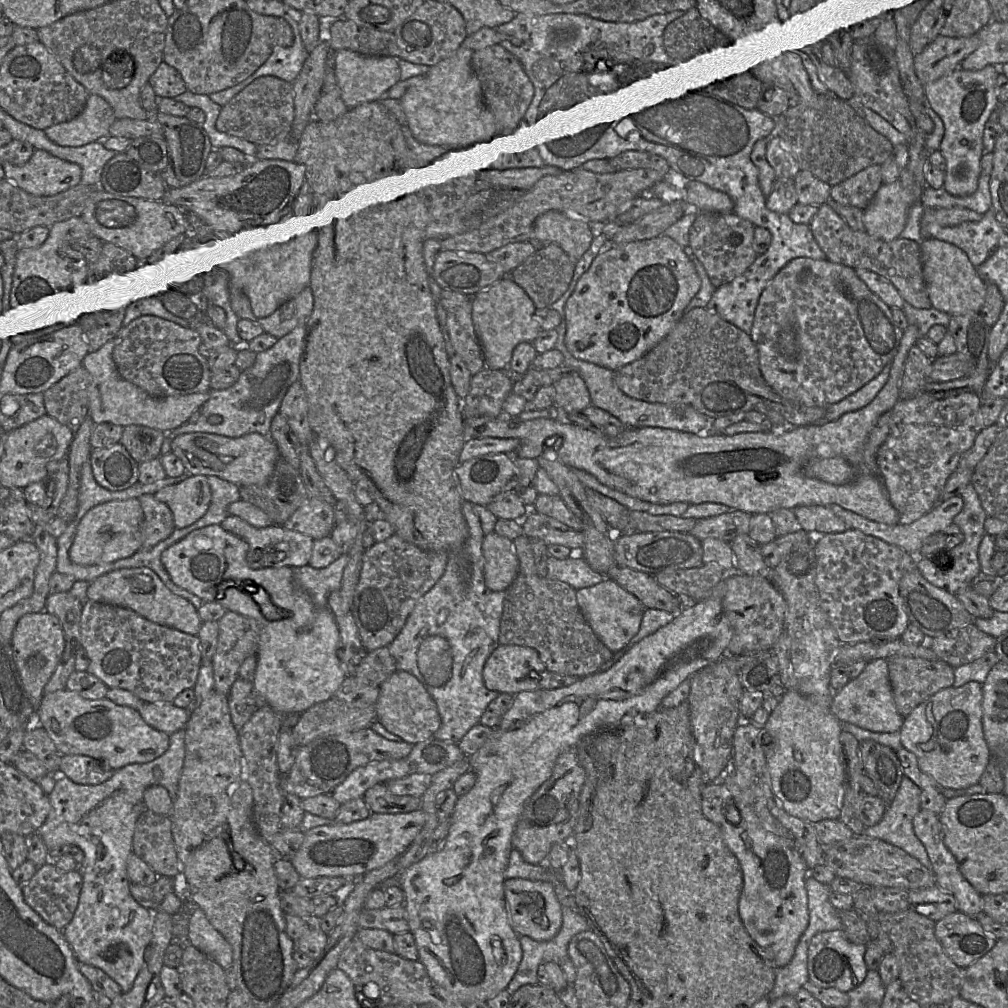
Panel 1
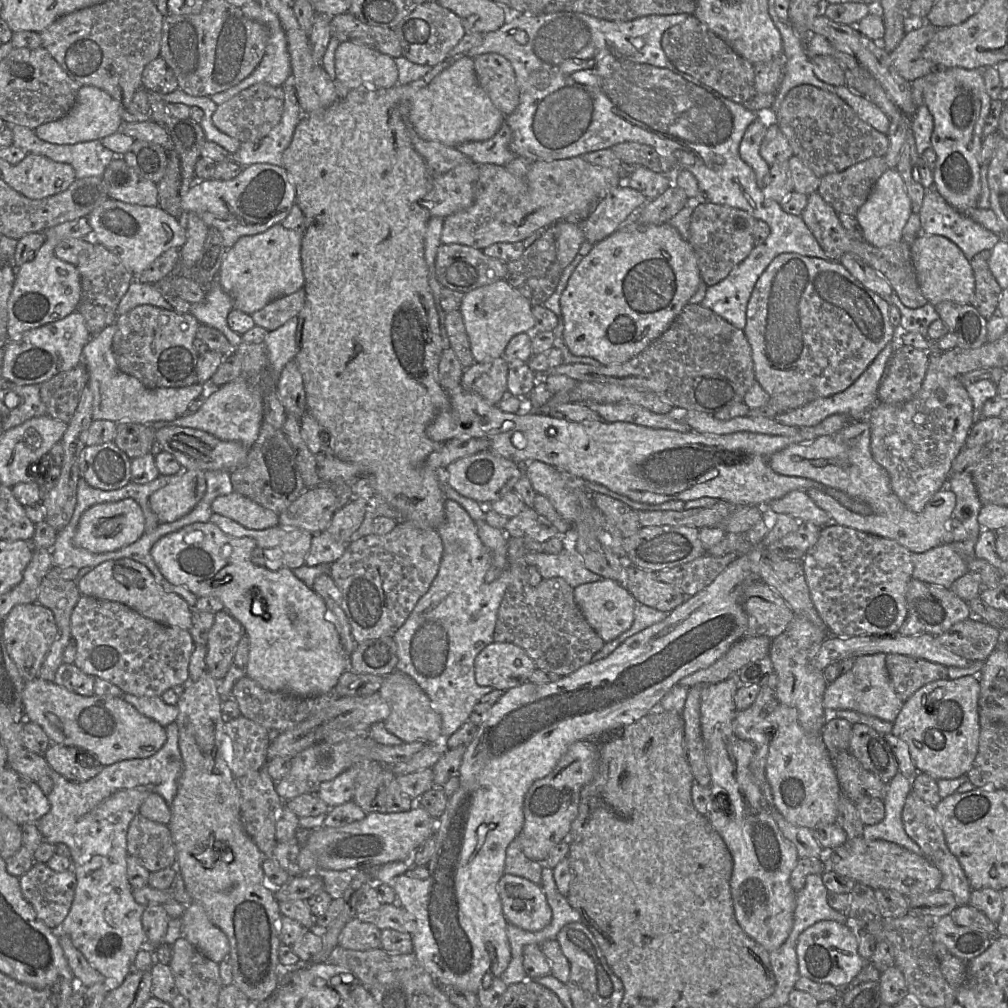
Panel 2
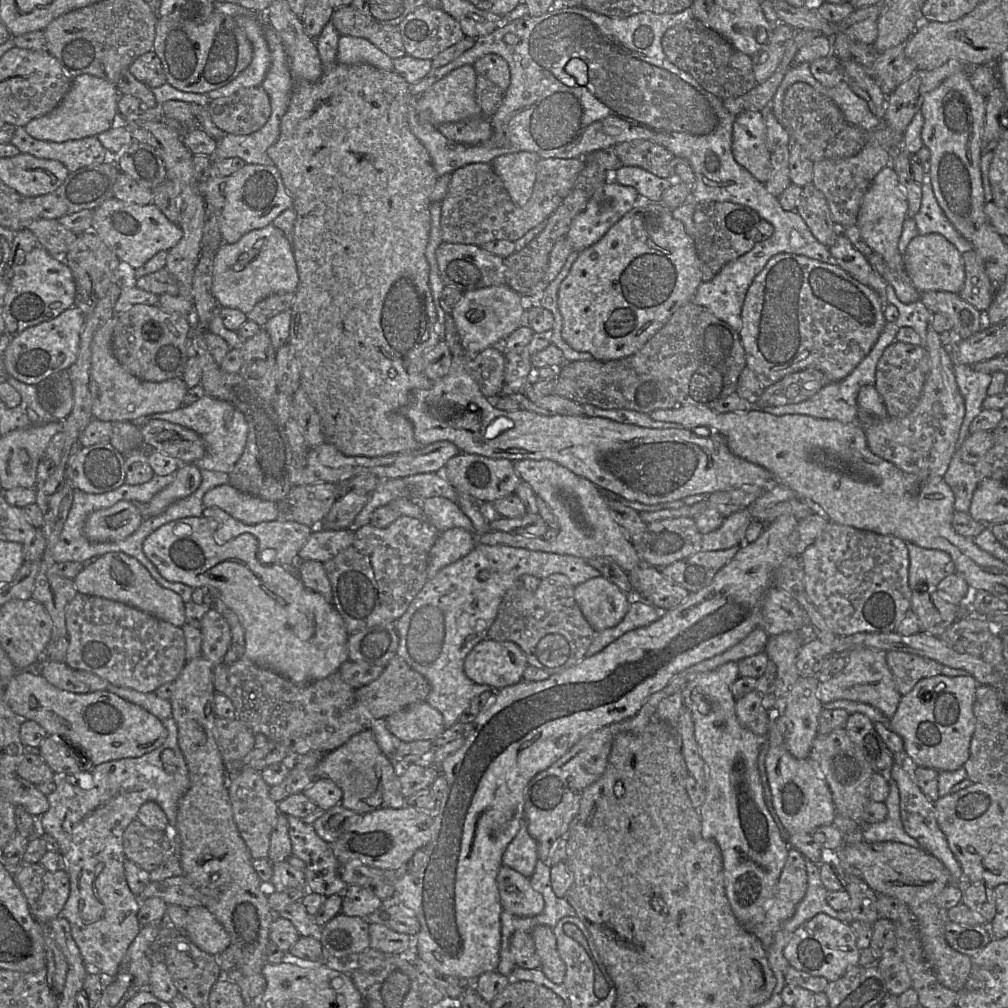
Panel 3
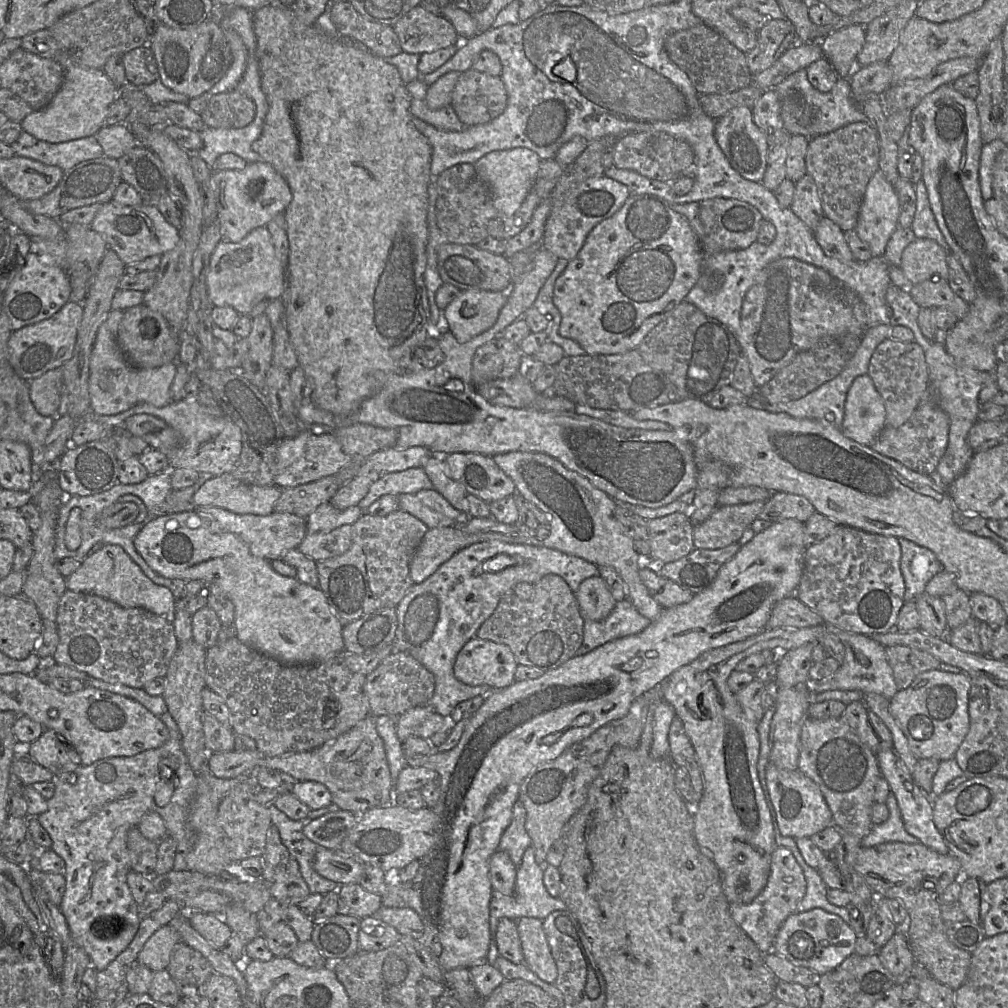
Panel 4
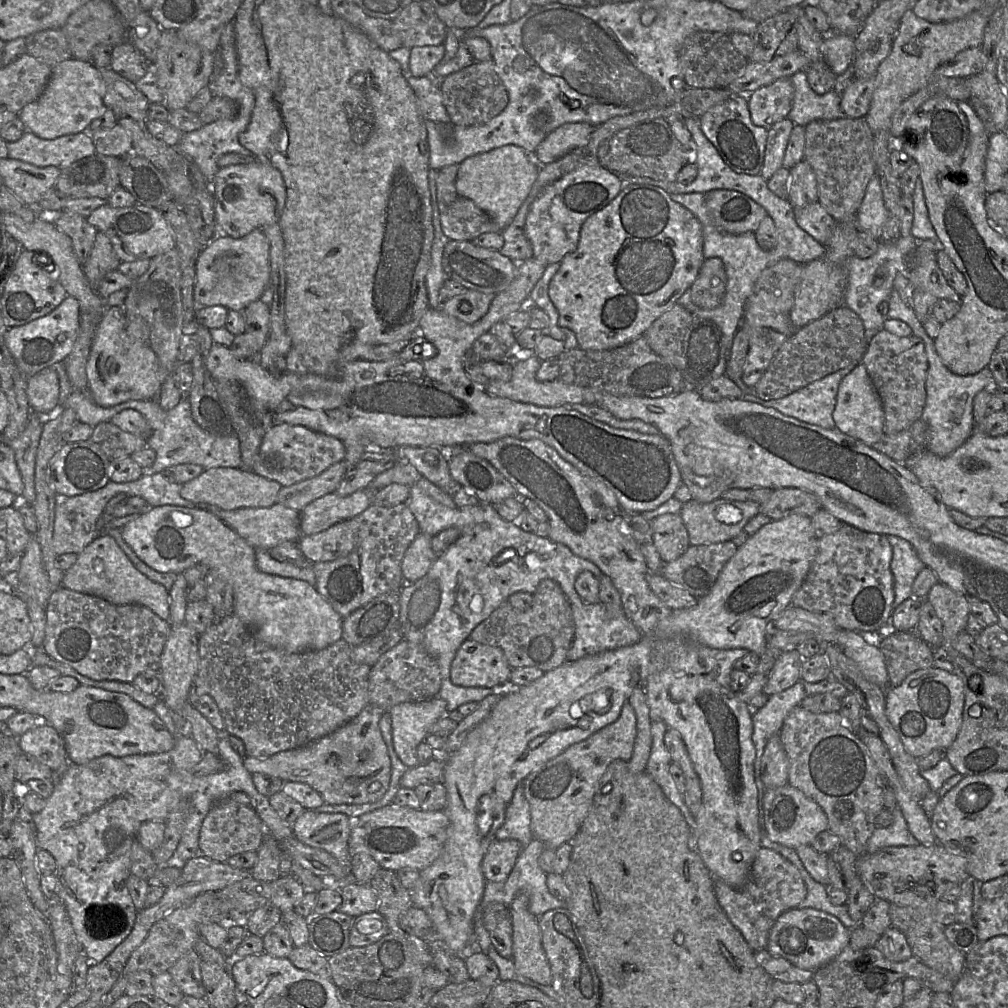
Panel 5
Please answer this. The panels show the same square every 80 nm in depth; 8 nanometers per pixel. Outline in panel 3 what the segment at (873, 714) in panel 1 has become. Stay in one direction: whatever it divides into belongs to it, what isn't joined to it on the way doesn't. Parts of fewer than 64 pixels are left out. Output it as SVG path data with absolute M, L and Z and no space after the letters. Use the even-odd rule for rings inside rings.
M857 648L847 653L844 669L829 679L821 679L817 696L822 704L836 700L851 700L869 704L891 719L897 710L901 695L886 662L886 652L870 648Z

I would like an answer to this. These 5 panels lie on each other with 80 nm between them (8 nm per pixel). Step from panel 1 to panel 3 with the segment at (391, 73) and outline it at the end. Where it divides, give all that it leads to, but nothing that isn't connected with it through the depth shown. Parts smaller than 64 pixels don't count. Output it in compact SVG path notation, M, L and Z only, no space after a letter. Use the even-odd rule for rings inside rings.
M340 35L337 61L340 64L370 64L384 71L395 71L393 59L363 38Z

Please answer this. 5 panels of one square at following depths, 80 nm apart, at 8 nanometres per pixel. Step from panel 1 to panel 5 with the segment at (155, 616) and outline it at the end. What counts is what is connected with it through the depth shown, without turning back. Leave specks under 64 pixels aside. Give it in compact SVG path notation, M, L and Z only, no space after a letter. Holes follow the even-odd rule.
M109 535L95 538L84 548L74 565L64 572L62 587L100 597L114 605L139 604L165 621L170 618L168 590L138 571Z

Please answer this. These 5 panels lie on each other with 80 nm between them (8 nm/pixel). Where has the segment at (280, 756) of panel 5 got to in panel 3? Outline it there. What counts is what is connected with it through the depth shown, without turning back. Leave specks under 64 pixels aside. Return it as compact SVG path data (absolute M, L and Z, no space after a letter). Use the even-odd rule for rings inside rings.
M371 729L355 734L342 746L326 752L315 768L315 778L332 780L343 792L341 805L360 815L406 806L406 798L400 792L398 766L382 752Z

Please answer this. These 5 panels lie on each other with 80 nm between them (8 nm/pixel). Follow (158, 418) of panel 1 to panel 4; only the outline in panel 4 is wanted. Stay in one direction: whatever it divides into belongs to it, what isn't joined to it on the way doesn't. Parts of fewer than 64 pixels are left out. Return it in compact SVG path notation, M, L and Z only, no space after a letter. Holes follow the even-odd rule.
M111 310L98 329L89 362L89 396L91 411L100 415L115 415L140 403L163 407L172 403L170 387L176 364L171 362L157 368L138 368L131 365L117 343L117 332L124 311Z

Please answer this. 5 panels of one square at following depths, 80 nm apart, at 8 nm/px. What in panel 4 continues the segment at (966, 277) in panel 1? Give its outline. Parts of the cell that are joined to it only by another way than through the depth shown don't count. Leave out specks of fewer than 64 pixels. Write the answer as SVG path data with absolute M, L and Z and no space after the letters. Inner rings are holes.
M916 238L902 254L901 269L911 284L948 278L948 252L936 241Z

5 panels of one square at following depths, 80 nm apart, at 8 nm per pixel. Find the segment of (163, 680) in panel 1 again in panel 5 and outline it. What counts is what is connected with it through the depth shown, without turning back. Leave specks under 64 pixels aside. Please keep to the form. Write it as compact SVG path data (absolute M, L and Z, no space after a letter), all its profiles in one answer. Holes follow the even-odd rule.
M59 587L52 593L47 606L45 608L46 615L46 627L45 637L42 648L53 659L62 662L78 673L93 679L93 680L116 680L121 682L132 683L135 677L148 670L159 670L160 657L163 652L165 643L171 633L171 624L169 621L161 619L150 609L139 604L126 604L126 605L114 605L100 597L89 595L86 593L80 593L67 589L66 587Z

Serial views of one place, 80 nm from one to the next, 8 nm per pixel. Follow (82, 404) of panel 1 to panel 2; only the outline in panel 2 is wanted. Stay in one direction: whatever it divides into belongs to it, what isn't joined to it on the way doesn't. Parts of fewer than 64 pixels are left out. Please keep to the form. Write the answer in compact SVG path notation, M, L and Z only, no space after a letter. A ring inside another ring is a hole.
M81 362L39 384L40 396L51 418L69 423L78 406L81 393L88 385L88 372Z

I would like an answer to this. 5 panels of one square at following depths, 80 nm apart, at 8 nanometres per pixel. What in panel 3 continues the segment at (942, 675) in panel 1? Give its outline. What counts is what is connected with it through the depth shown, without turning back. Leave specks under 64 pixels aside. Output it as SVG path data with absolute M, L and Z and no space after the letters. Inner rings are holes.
M887 651L886 662L901 696L909 693L921 679L941 674L942 664L906 652Z

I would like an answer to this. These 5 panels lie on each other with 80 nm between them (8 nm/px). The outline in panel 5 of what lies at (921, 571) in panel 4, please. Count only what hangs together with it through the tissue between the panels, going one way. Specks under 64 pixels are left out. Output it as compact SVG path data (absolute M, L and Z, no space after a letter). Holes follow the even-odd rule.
M886 535L892 547L890 569L894 578L894 606L913 596L912 586L918 573L925 568L913 546L905 539Z

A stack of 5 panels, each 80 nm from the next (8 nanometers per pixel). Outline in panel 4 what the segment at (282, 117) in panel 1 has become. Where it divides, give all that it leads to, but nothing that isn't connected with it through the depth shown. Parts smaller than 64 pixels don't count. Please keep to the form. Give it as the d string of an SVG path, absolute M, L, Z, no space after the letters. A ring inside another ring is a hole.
M230 91L213 95L201 113L205 126L243 128L255 117L255 103L248 96Z

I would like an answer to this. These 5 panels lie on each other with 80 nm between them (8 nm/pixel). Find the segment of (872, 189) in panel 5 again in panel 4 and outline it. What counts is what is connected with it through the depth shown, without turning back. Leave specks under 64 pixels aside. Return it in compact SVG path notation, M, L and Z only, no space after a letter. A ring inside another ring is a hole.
M881 170L875 172L870 179L858 214L856 232L861 240L866 242L873 256L882 256L892 234L898 228L900 214L898 194Z

